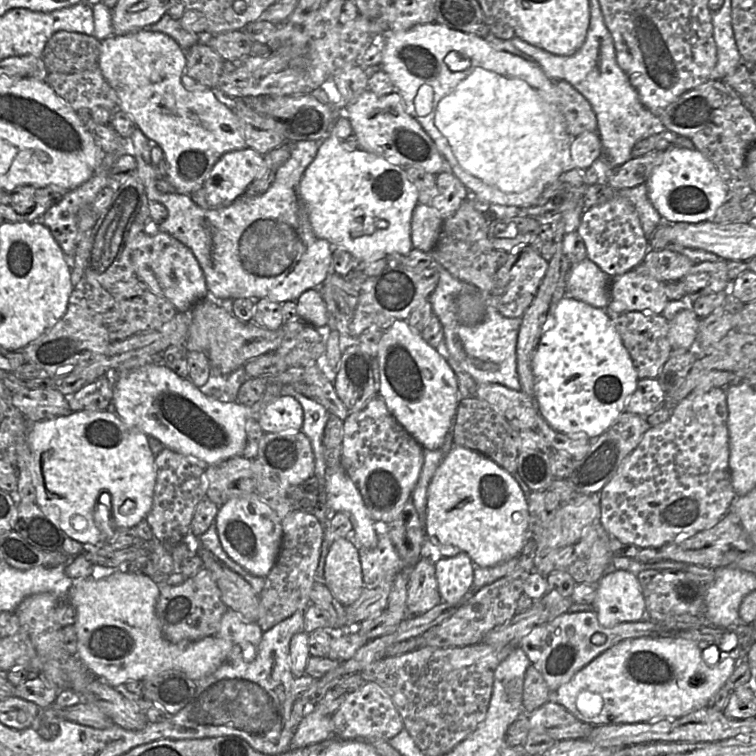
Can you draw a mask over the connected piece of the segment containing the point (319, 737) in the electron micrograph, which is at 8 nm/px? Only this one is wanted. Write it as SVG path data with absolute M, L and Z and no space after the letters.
M310 709L298 724L290 750L303 748L329 739L333 735L331 717Z

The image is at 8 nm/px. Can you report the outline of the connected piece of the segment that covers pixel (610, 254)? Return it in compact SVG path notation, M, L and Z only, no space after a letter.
M614 196L602 204L585 209L577 232L585 243L587 258L609 277L617 277L635 268L648 252L648 240L636 208L623 196Z

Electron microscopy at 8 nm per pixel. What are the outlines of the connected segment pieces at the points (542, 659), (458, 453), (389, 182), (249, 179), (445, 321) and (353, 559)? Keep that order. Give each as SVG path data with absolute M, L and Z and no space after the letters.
M594 610L567 612L549 623L533 628L520 640L519 646L527 654L531 664L540 671L550 691L555 692L593 659L623 640L679 631L681 630L665 629L647 618L638 622L623 622L613 627L604 627L599 623Z
M453 445L428 486L425 534L442 557L465 552L474 565L496 566L518 557L529 537L527 499L513 476L496 462Z
M331 129L326 138L316 142L319 145L316 157L305 169L300 181L300 192L316 236L327 240L334 248L348 251L357 262L374 262L393 254L407 256L413 249L411 222L419 191L405 169L362 149L346 150L342 140Z
M247 147L224 153L204 182L209 208L229 206L265 172L264 154L252 148Z
M438 263L433 266L439 272L439 281L429 297L433 314L440 320L444 331L442 351L453 358L477 384L496 383L512 390L521 391L517 373L516 345L522 318L507 318L486 299L485 317L474 325L461 323L456 315L456 299L462 294L479 294L475 286L462 282L452 276Z
M349 537L330 544L324 562L324 583L345 607L360 597L364 583L359 547Z

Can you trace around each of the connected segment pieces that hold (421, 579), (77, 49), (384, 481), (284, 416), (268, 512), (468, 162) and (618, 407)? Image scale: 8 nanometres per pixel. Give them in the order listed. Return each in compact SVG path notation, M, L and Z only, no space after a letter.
M422 556L409 574L406 613L408 616L421 615L440 602L435 563Z
M55 32L41 59L49 73L73 74L98 65L101 41L78 32Z
M374 396L363 409L349 413L343 421L341 453L341 468L358 488L372 518L381 525L387 525L396 519L405 504L411 500L424 463L424 449L396 421L381 396Z
M280 395L268 403L257 422L265 433L299 431L303 424L303 408L292 396Z
M256 492L232 498L219 507L215 518L217 534L227 555L251 574L265 578L282 544L281 519Z
M438 23L419 24L407 31L388 32L383 37L383 70L391 78L395 91L400 93L405 111L412 116L429 135L437 150L452 168L452 173L462 182L468 191L474 192L480 199L490 204L502 206L530 206L543 190L564 171L573 168L570 144L574 138L567 131L566 120L558 106L558 93L554 81L549 79L536 63L519 56L493 48L485 39L474 34L450 29Z
M562 297L550 310L532 357L534 400L539 414L556 431L570 437L596 439L625 411L629 396L639 380L632 358L603 308L572 297Z

